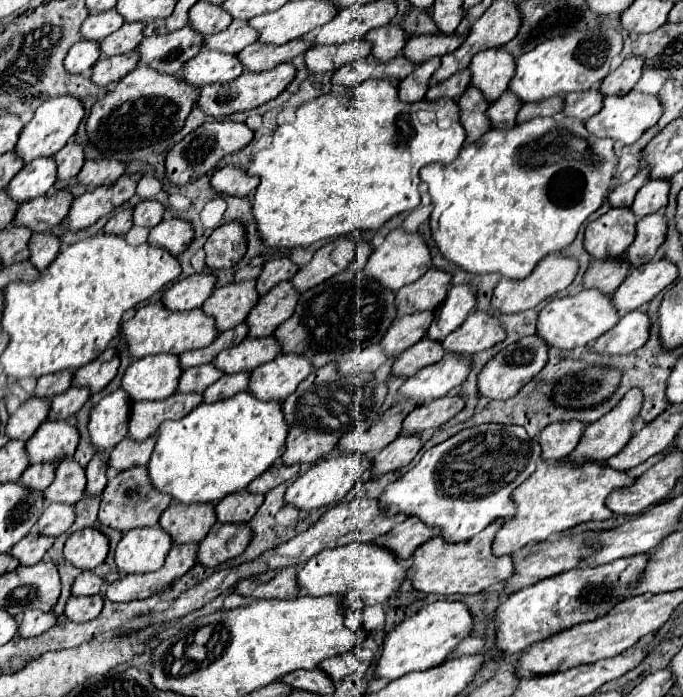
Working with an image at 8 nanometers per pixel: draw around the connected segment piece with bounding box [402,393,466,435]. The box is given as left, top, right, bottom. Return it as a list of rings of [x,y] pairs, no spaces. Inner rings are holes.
[[[450,393],[430,403],[422,403],[406,417],[402,433],[410,435],[410,433],[424,433],[428,429],[438,429],[456,413],[460,413],[464,409],[464,403],[466,399],[458,393]]]

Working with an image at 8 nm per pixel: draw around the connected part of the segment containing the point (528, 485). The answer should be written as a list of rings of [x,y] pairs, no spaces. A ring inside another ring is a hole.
[[[540,461],[538,469],[512,491],[512,501],[516,503],[516,513],[510,517],[494,537],[492,553],[496,557],[512,555],[528,543],[546,541],[552,533],[568,531],[586,521],[604,521],[612,517],[604,501],[608,493],[616,487],[634,483],[630,473],[612,471],[602,463],[586,463],[582,469],[560,461]]]

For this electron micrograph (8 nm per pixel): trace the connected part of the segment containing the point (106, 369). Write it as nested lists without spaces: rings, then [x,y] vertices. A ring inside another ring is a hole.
[[[110,347],[106,349],[98,359],[94,359],[92,363],[80,367],[76,373],[74,373],[74,379],[72,379],[72,385],[80,385],[80,387],[90,387],[92,395],[102,391],[118,373],[118,367],[120,367],[120,357],[116,355],[116,349]]]

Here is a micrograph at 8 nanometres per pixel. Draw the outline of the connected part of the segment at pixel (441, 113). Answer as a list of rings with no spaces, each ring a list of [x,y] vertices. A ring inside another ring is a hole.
[[[390,79],[360,81],[354,87],[344,87],[300,105],[294,123],[280,125],[272,143],[258,151],[248,167],[250,175],[260,177],[252,213],[262,231],[262,241],[268,247],[308,247],[322,239],[350,235],[356,229],[382,227],[390,217],[420,205],[420,167],[432,161],[448,163],[448,159],[458,155],[464,139],[466,131],[454,99],[402,103],[398,99],[398,83]],[[426,111],[430,111],[430,117],[422,119]]]

